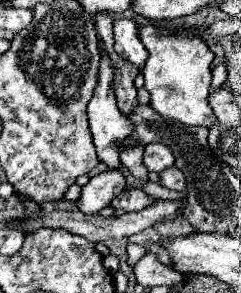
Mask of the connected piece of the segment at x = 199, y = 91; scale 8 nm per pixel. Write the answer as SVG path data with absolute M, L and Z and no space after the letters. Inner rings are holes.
M153 24L139 30L139 38L149 50L145 68L145 88L151 94L151 106L165 118L175 118L185 126L203 126L211 128L215 114L209 106L211 94L211 62L213 52L201 38L175 36L167 28L155 28Z

